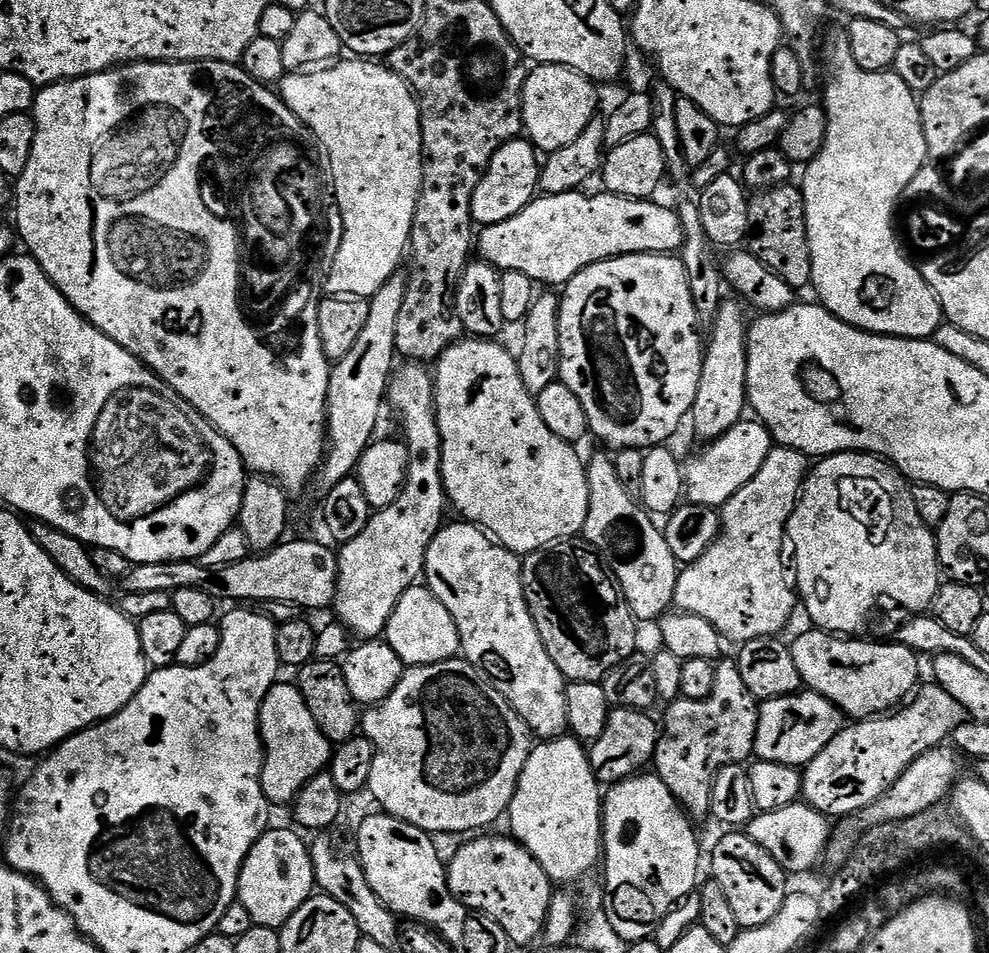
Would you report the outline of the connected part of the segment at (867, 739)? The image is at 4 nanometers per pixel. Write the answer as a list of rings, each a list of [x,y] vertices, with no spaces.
[[[935,686],[922,688],[903,706],[887,714],[860,718],[841,728],[840,733],[830,742],[830,746],[826,746],[826,750],[822,750],[818,758],[804,765],[800,781],[803,803],[829,818],[851,817],[848,816],[851,812],[859,813],[868,805],[873,804],[916,757],[932,748],[941,747],[951,737],[956,725],[965,719],[966,713],[964,708],[958,706],[958,702],[954,702],[954,698],[950,698],[950,694],[946,694],[941,688]]]

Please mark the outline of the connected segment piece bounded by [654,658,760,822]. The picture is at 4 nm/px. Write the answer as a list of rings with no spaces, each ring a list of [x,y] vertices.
[[[721,659],[714,670],[713,689],[701,700],[673,700],[667,705],[668,713],[664,716],[664,724],[660,728],[660,740],[656,743],[654,772],[662,782],[666,782],[666,790],[674,794],[680,807],[688,813],[693,821],[708,820],[712,810],[712,787],[718,770],[724,765],[744,764],[747,756],[756,751],[756,727],[760,710],[756,697],[746,690],[746,682],[742,682],[742,674],[738,670],[735,659]]]

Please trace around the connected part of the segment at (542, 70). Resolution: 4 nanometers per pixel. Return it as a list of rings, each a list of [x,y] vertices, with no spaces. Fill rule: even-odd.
[[[536,64],[529,71],[522,90],[523,131],[532,147],[551,154],[575,142],[578,134],[582,134],[598,115],[596,88],[593,81],[572,68],[561,64]]]

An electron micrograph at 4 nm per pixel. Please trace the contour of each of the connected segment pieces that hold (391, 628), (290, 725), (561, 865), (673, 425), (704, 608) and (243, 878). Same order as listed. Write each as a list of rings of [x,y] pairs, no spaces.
[[[427,586],[410,587],[402,598],[398,598],[398,606],[394,606],[394,614],[388,619],[386,639],[404,665],[414,668],[455,660],[462,652],[458,626],[454,626],[450,610],[438,602]]]
[[[277,682],[266,694],[260,707],[260,738],[264,741],[264,769],[260,775],[262,790],[269,805],[291,805],[296,795],[319,772],[329,767],[334,745],[318,730],[306,698],[302,698],[295,683]]]
[[[548,738],[537,743],[522,770],[506,820],[512,823],[511,835],[557,885],[575,885],[575,880],[582,879],[595,864],[597,867],[602,856],[602,785],[588,760],[585,745],[575,738]]]
[[[649,254],[646,256],[616,256],[613,260],[603,260],[597,264],[586,266],[586,270],[578,273],[569,284],[563,285],[560,296],[560,317],[558,318],[558,342],[560,343],[560,375],[559,383],[570,386],[578,402],[586,409],[588,431],[597,436],[612,450],[622,448],[639,448],[647,450],[663,445],[680,428],[680,423],[689,419],[694,406],[694,394],[698,394],[698,382],[702,378],[702,347],[701,329],[698,327],[694,298],[690,298],[690,282],[686,282],[684,263],[676,254]]]
[[[774,446],[766,454],[766,462],[734,498],[730,498],[719,509],[720,536],[692,564],[680,568],[676,583],[675,607],[689,612],[698,618],[706,618],[710,626],[720,632],[725,641],[733,640],[736,646],[750,642],[754,638],[781,635],[780,631],[792,620],[792,611],[798,608],[798,596],[793,585],[784,577],[784,548],[786,552],[786,533],[788,519],[800,499],[800,490],[810,471],[809,457],[793,448]]]
[[[272,826],[267,832],[263,832],[244,859],[240,871],[238,903],[250,910],[253,925],[261,928],[283,928],[284,923],[314,892],[316,879],[310,862],[308,844],[299,831],[289,828]]]

